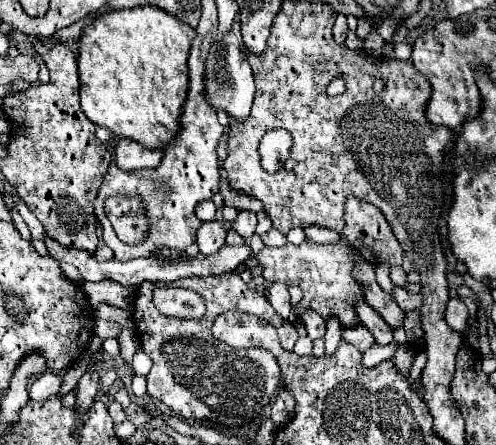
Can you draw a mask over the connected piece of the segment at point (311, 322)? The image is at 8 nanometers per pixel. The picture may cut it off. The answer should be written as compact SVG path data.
M304 312L300 320L302 320L302 324L304 324L306 330L308 330L308 338L316 340L316 338L322 338L322 336L324 336L326 322L324 322L320 316L316 316L316 312Z

